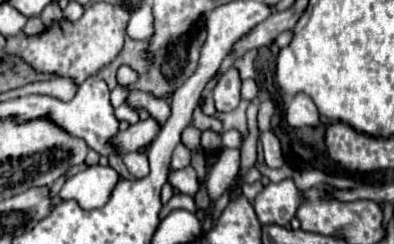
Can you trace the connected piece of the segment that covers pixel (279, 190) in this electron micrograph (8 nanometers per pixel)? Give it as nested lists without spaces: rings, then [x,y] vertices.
[[[287,178],[279,184],[267,184],[257,194],[253,206],[261,224],[287,226],[303,202],[303,192],[295,186],[292,178]]]

